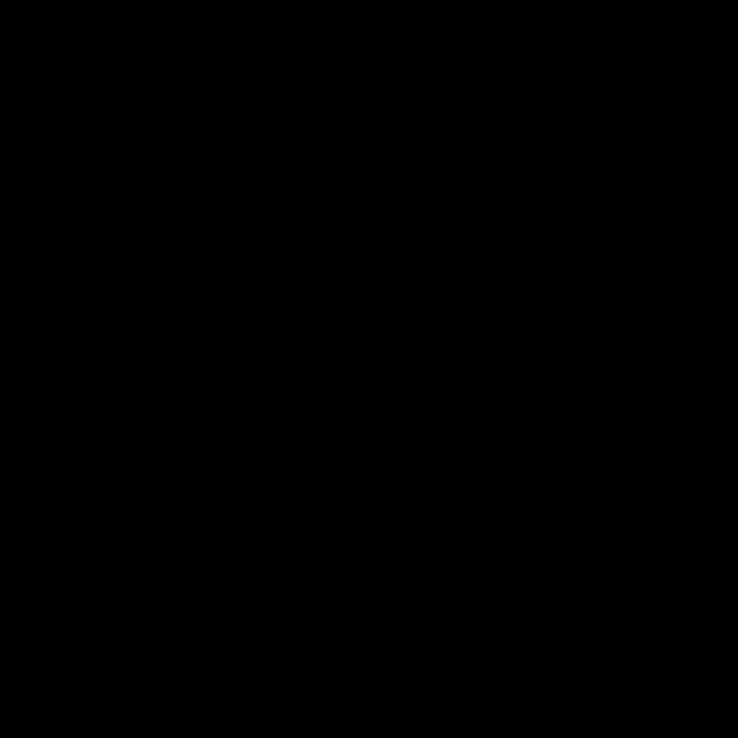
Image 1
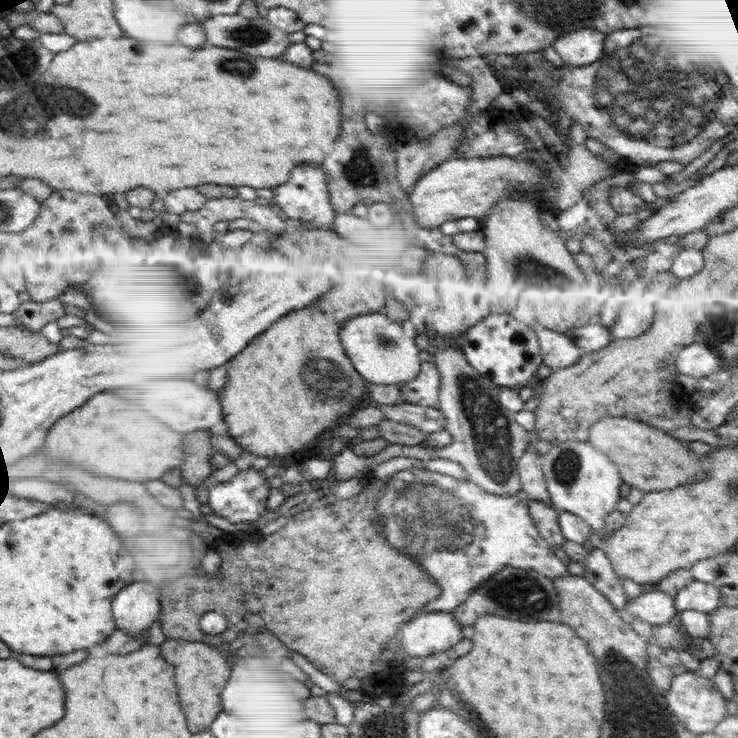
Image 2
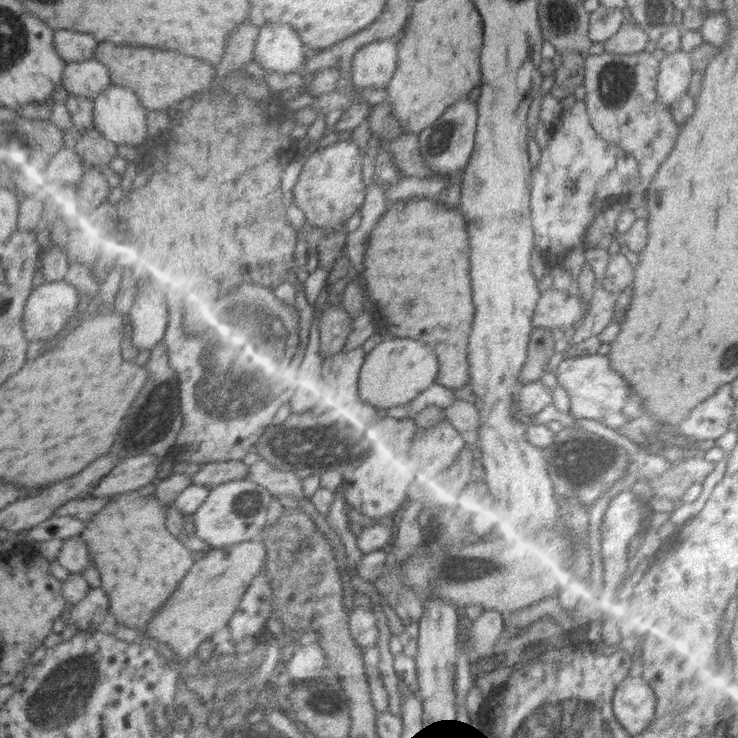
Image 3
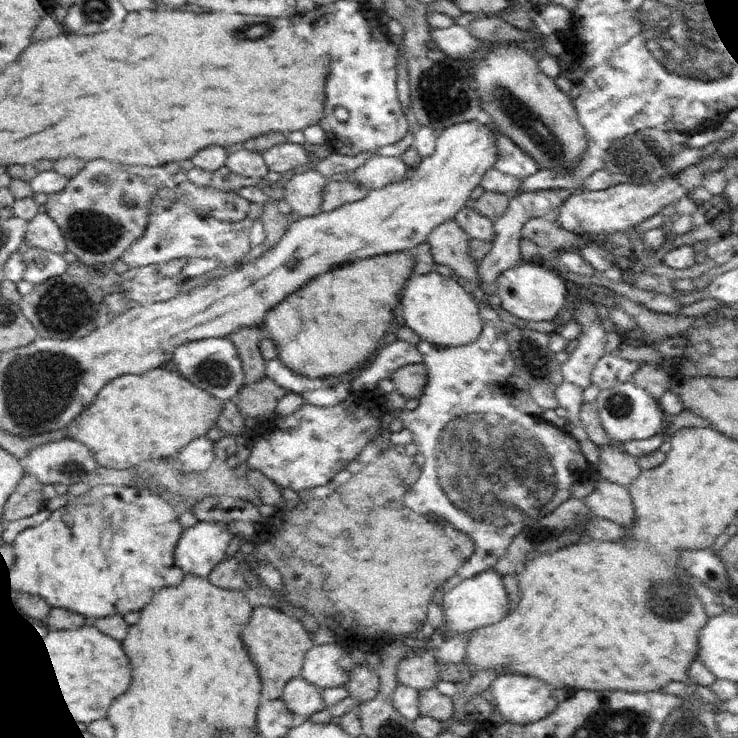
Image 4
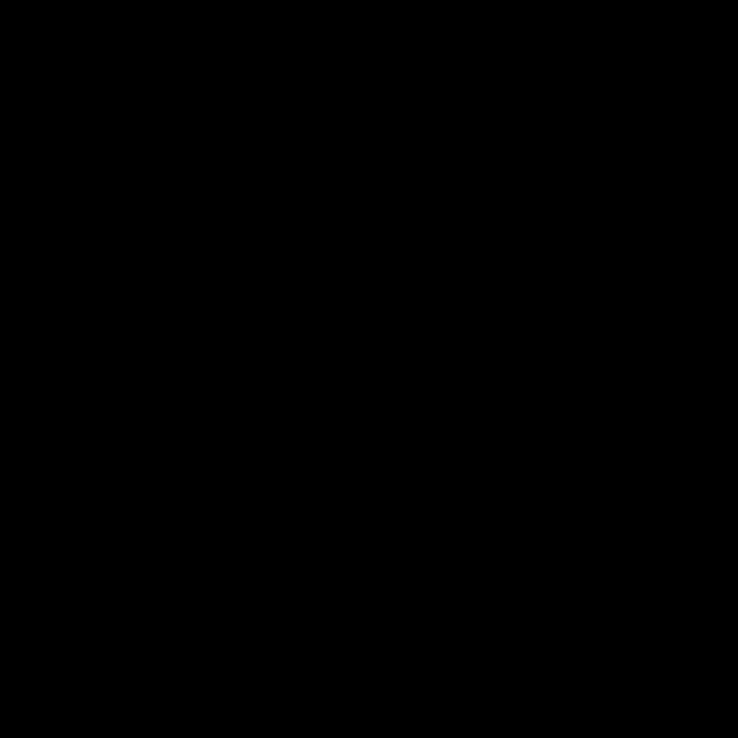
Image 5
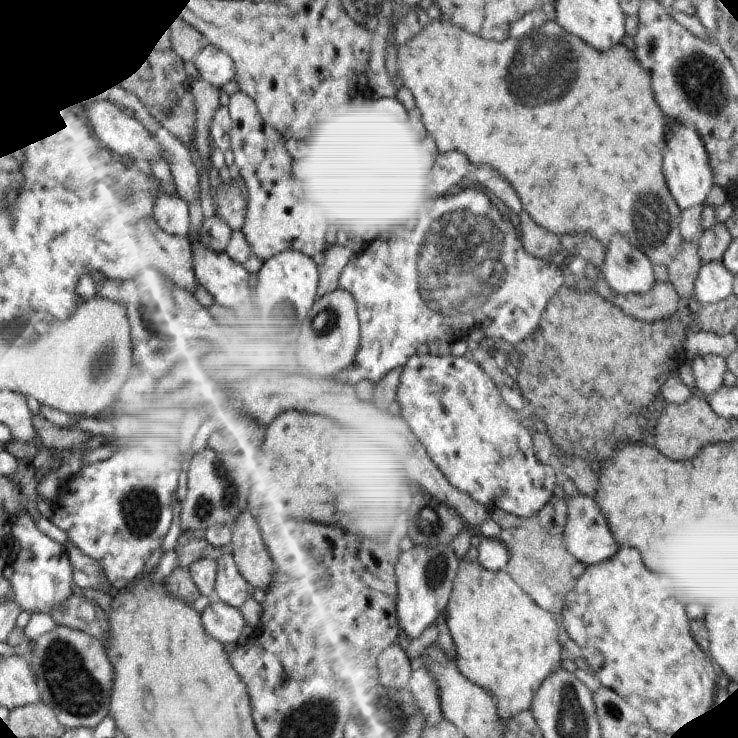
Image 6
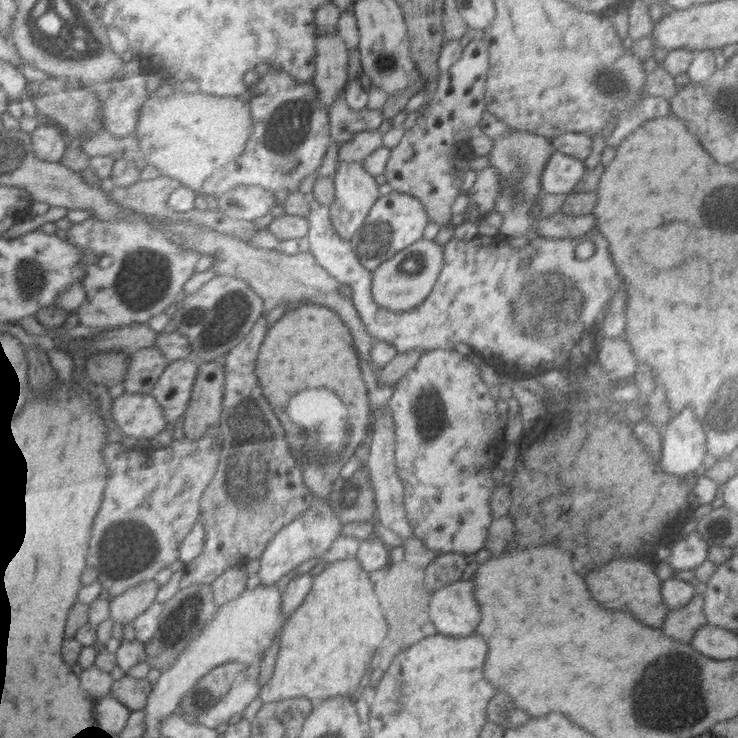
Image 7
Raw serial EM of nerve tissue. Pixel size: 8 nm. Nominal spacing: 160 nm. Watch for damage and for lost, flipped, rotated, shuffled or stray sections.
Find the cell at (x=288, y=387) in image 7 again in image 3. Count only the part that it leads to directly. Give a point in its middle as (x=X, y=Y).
(x=415, y=266)

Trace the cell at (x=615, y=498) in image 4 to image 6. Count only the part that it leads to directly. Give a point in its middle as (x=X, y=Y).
(x=450, y=167)

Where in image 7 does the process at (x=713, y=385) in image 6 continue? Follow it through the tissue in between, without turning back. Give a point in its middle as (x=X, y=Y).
(x=690, y=551)

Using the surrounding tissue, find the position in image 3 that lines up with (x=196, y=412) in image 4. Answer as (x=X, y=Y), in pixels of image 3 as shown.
(x=421, y=94)

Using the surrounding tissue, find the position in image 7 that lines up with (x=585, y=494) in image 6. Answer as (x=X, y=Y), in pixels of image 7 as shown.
(x=489, y=577)

